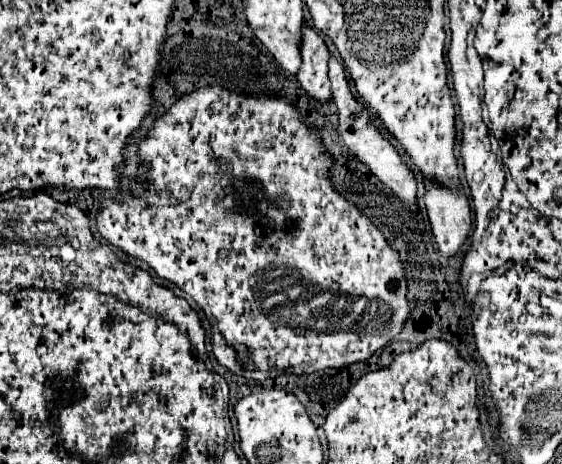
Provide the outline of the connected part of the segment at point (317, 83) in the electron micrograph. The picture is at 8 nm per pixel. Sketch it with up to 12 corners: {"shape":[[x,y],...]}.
{"shape":[[307,23],[301,27],[297,81],[327,103],[327,45]]}

